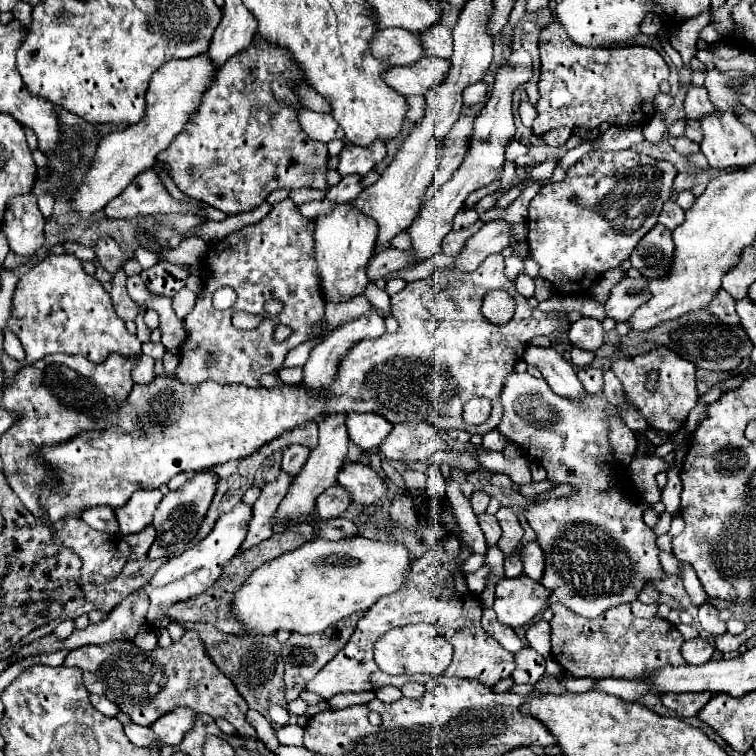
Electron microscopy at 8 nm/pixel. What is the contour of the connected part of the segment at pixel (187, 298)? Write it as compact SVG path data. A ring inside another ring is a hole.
M182 288L174 298L174 312L176 312L176 316L182 320L192 308L194 308L194 304L196 304L196 294L192 292L192 290L188 290L188 288Z

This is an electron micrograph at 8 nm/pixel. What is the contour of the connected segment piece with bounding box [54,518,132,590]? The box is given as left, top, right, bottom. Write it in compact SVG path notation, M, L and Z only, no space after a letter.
M68 518L64 528L60 532L56 532L54 542L72 548L82 558L82 576L80 576L80 582L82 582L84 590L94 586L94 584L102 584L102 582L114 580L122 572L124 564L132 558L130 546L126 544L126 540L122 536L98 532L98 530L90 528L82 518Z

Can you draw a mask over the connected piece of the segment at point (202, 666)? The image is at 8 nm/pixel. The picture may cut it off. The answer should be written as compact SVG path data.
M186 632L180 642L170 648L158 648L146 652L134 642L110 642L104 646L84 646L68 652L66 666L78 666L84 670L84 682L90 694L114 700L132 722L150 726L160 716L172 712L176 706L188 706L198 714L212 718L226 718L240 736L256 738L254 728L246 720L248 704L242 700L230 678L206 656L198 632Z

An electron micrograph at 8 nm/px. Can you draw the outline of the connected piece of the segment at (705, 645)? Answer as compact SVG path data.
M692 638L684 642L682 656L688 664L706 664L714 654L714 646L706 638Z

